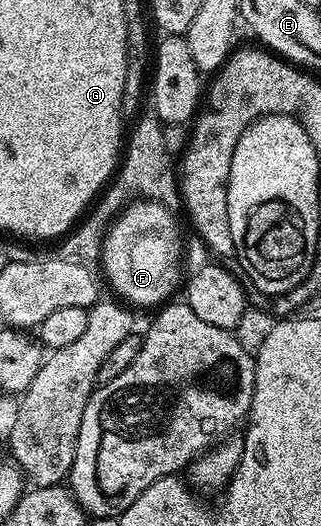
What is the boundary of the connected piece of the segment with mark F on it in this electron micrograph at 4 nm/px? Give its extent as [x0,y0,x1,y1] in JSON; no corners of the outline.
[100,200,184,308]

